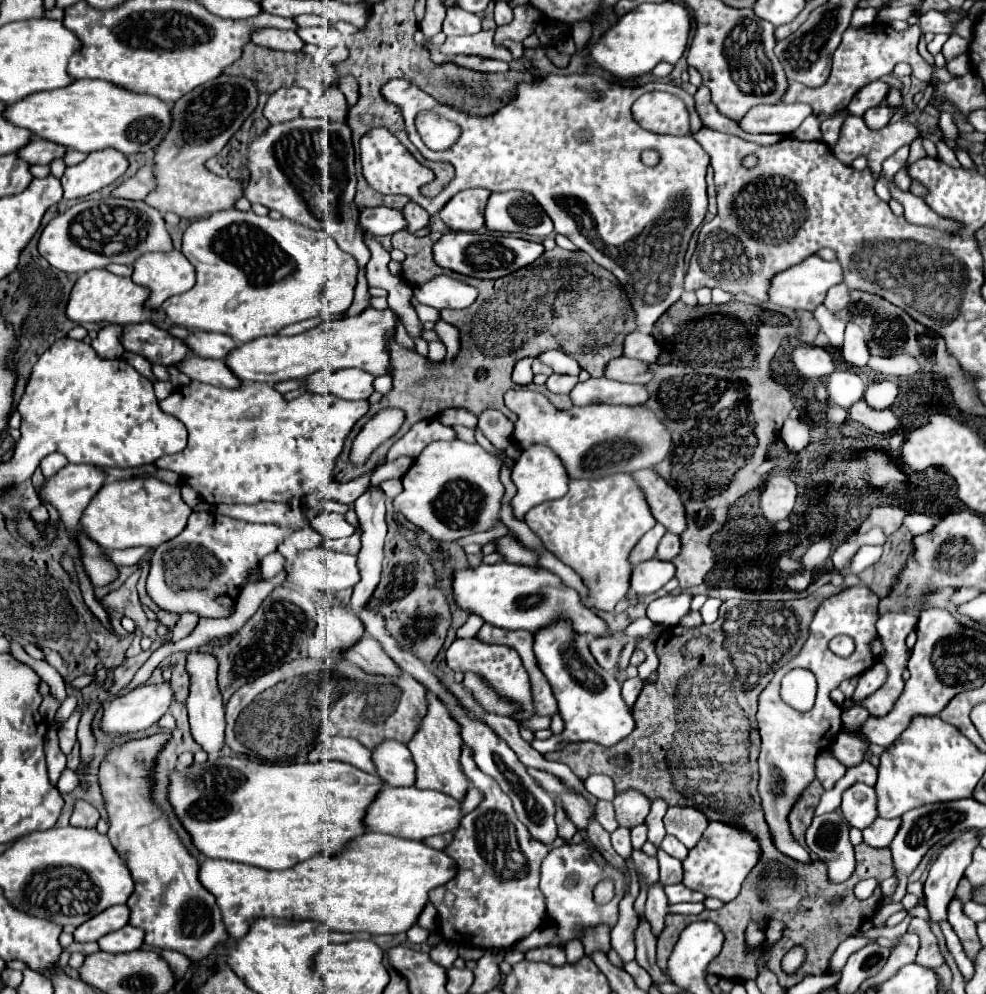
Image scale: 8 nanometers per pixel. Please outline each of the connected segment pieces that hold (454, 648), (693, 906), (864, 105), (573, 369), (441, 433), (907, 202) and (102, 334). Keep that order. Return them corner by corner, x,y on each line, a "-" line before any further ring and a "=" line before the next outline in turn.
475,637
473,639
455,639
446,651
446,664
453,671
473,671
473,673
485,677
491,683
491,687
501,691
501,695
523,703
525,711
521,711
515,719
531,717
531,685
529,685
527,671
521,665
521,659
515,649
505,647
505,645
487,645
=
677,903
677,905
671,905
671,907
669,907
671,913
685,913
685,915
701,913
703,909
705,909
703,903
=
873,81
867,87
863,87
863,91
855,93
855,99
851,99
847,109
851,115
861,117
869,107
875,107
881,101
885,101
889,91
891,91
891,85
887,85
885,81
=
547,351
547,353
539,355
538,358
551,367
554,373
579,375
579,371
581,371
577,361
571,359
569,355
565,355
563,351
=
427,419
415,423
387,453
387,461
395,461
399,457
419,457
419,453
433,441
453,441
457,439
455,429
439,423
437,419
=
894,182
889,183
889,191
891,191
891,197
903,205
904,216
909,223
937,227
941,231
950,232
958,231
962,228
960,222
937,215
924,200
912,195
910,192
902,192
901,189
895,186
=
105,327
99,331
99,335
93,339
91,347
105,359
119,359
123,355
123,345
119,343
119,333
121,333
121,327
115,329
113,327

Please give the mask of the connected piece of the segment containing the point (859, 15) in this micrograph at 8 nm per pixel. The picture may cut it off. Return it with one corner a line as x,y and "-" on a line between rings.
877,9
855,11
855,13
853,13
853,19
851,19
851,27
863,27
863,25
869,25
869,23
873,23
875,15
877,15

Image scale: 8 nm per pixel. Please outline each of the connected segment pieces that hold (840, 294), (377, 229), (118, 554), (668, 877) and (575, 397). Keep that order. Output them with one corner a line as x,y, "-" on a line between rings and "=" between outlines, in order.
841,283
831,287
825,295
825,301
823,305
829,309
829,311
839,311
839,309
845,309
849,303
849,289
843,287
=
375,207
375,209
361,211
359,225
375,237
383,237
383,235
393,235
393,233
405,229
405,219
403,219
401,211
397,211
397,209
=
133,547
133,549
123,549
123,551
109,551
109,559
121,567
125,565
139,565
143,555
147,553
147,547
=
659,849
659,869
661,869
661,885
671,885
671,883
681,883
683,881
683,867
681,861
667,855
663,849
=
605,377
589,379
577,383
569,393
573,405
641,405
647,401
647,391
643,385
629,385
611,381

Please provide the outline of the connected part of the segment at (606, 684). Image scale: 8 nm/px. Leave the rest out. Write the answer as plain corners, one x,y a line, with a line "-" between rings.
559,619
541,627
533,633
533,651
537,657
537,665
551,683
553,695
559,705
559,717
563,719
563,731
559,735
551,735
545,741
535,739
531,745
541,753
559,751
573,741
595,741
605,747
621,741
633,731
631,709
621,699
619,681
601,669
595,657
589,651
589,635
573,631
571,623

